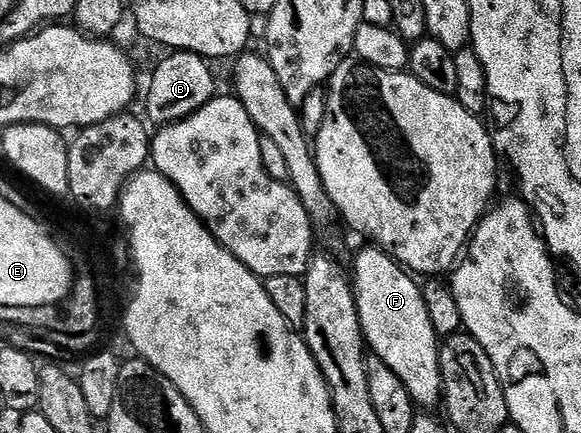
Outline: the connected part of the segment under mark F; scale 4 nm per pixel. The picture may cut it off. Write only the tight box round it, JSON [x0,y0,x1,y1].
[351,245,442,409]

